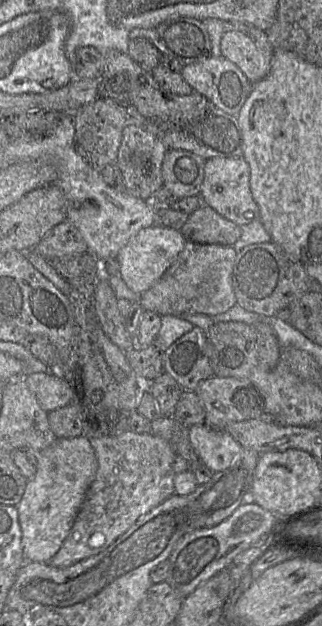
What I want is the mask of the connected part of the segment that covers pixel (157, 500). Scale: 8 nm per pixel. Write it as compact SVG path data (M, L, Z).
M126 431L118 436L90 439L96 459L97 471L86 498L76 516L69 535L59 551L48 562L64 568L101 553L124 534L142 515L150 512L175 494L175 472L172 468L176 456L171 444L153 434Z

